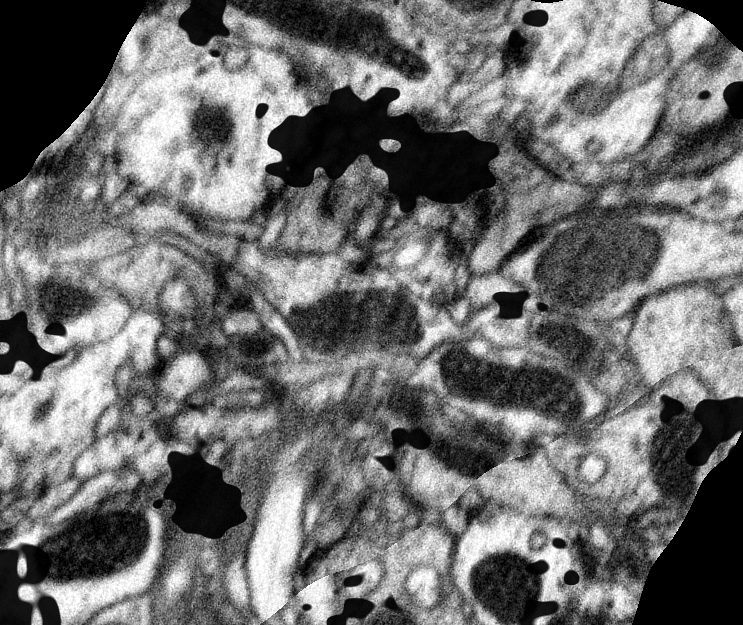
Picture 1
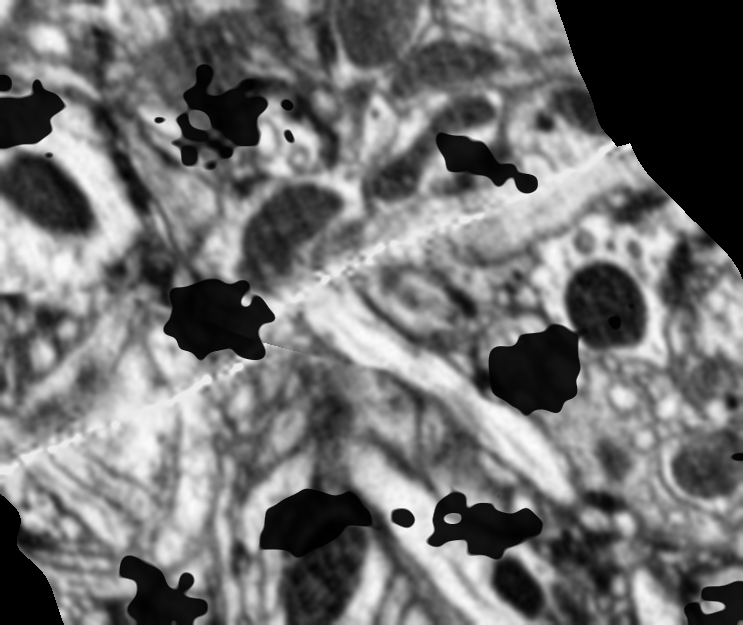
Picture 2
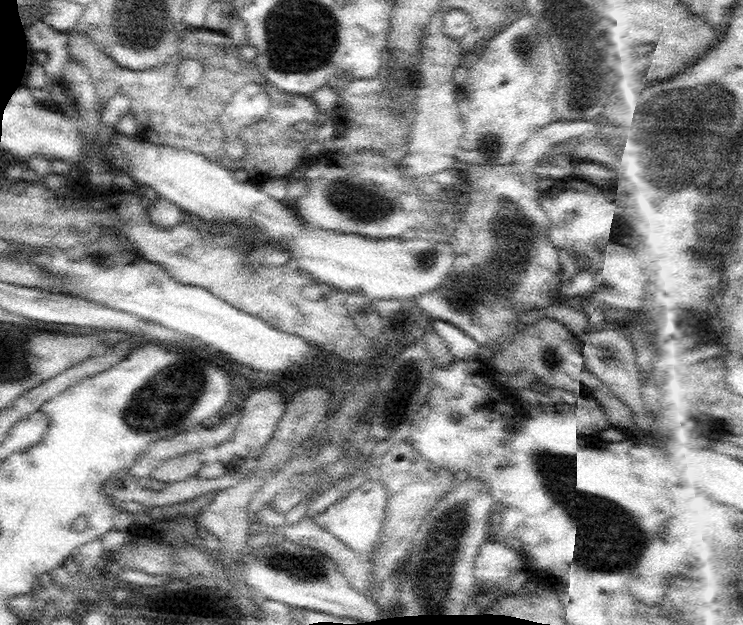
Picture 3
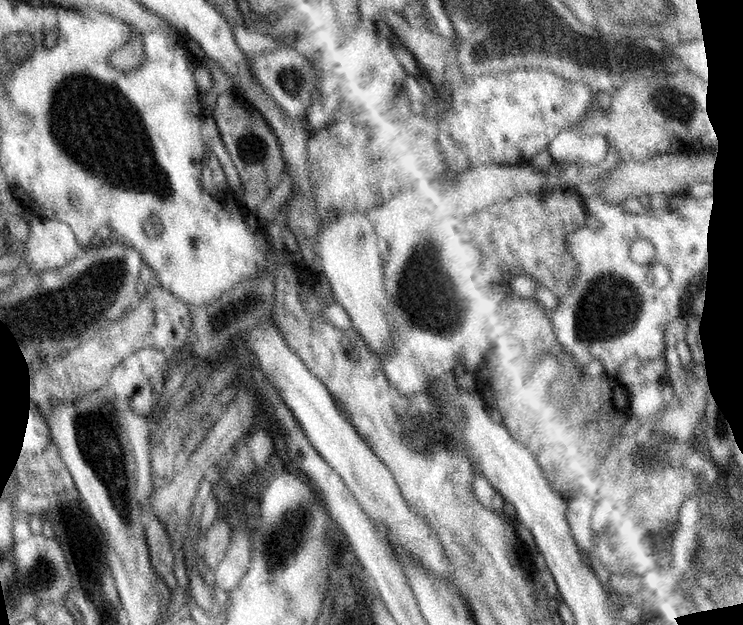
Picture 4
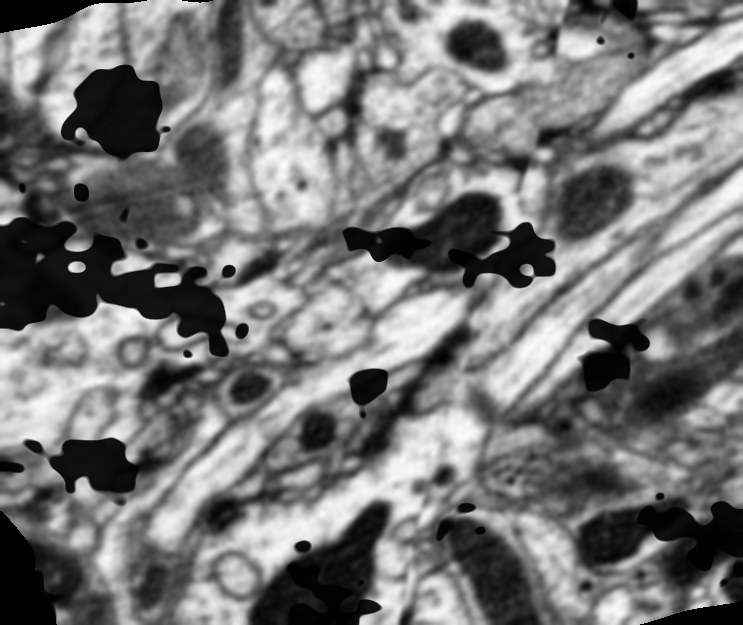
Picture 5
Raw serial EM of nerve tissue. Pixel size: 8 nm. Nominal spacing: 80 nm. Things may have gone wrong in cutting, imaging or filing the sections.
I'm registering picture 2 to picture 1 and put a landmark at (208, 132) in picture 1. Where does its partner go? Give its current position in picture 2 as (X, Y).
(48, 195)

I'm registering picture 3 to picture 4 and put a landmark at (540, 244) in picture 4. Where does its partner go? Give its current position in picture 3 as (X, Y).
(370, 92)

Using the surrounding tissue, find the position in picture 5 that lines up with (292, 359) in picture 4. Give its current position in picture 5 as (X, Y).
(528, 339)

